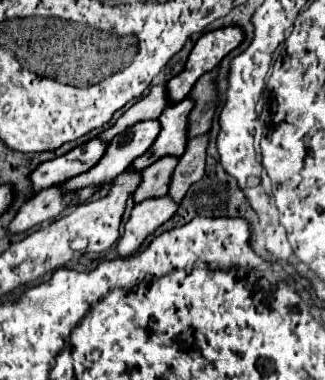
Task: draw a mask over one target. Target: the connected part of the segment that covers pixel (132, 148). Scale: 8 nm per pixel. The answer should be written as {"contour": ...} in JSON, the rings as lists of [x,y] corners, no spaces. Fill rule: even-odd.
{"contour":[[[144,120],[134,124],[132,128],[114,136],[112,142],[108,142],[108,152],[104,152],[102,160],[98,160],[96,166],[92,166],[88,172],[82,172],[80,176],[66,180],[60,188],[64,188],[64,192],[74,192],[82,188],[98,188],[106,182],[112,182],[128,168],[134,158],[138,158],[152,146],[158,132],[158,120]]]}

